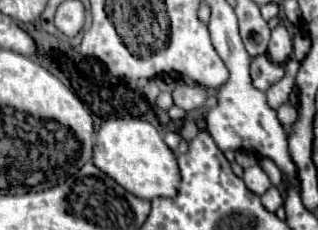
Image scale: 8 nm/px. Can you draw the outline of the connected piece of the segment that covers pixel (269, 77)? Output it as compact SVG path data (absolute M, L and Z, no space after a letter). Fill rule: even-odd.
M256 56L250 64L250 78L252 86L266 92L274 82L278 82L284 76L284 68L272 64L266 56Z

